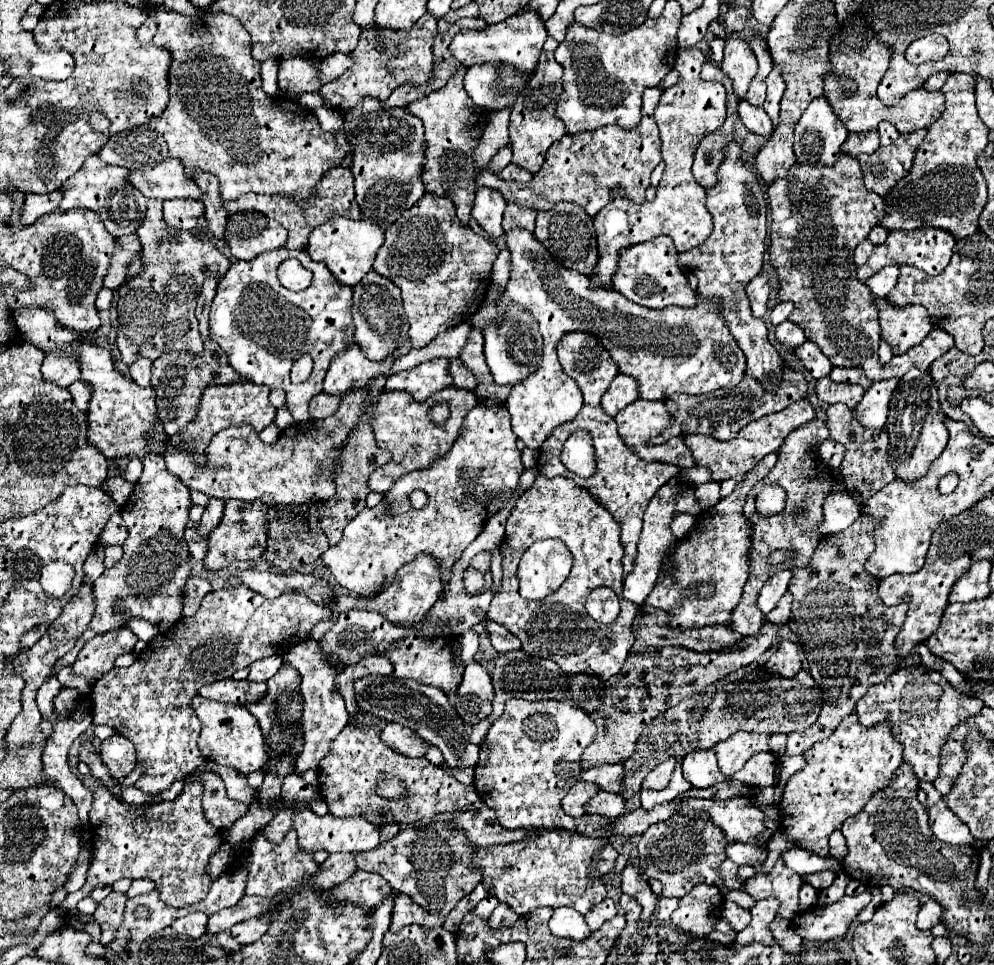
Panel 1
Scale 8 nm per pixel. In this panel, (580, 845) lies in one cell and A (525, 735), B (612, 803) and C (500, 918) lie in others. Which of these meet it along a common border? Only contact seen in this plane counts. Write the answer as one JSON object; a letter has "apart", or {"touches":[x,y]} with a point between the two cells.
{"A":{"touches":[578,833]},"B":"apart","C":{"touches":[510,907]}}

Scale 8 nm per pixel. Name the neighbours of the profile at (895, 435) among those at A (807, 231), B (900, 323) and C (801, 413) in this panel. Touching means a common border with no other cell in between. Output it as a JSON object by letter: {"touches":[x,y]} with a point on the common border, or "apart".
{"A":{"touches":[911,368]},"B":"apart","C":"apart"}

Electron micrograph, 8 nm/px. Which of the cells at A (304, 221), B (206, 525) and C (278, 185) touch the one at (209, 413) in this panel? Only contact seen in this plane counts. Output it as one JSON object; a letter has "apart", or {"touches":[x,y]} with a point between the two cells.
{"A":"apart","B":"apart","C":"apart"}

